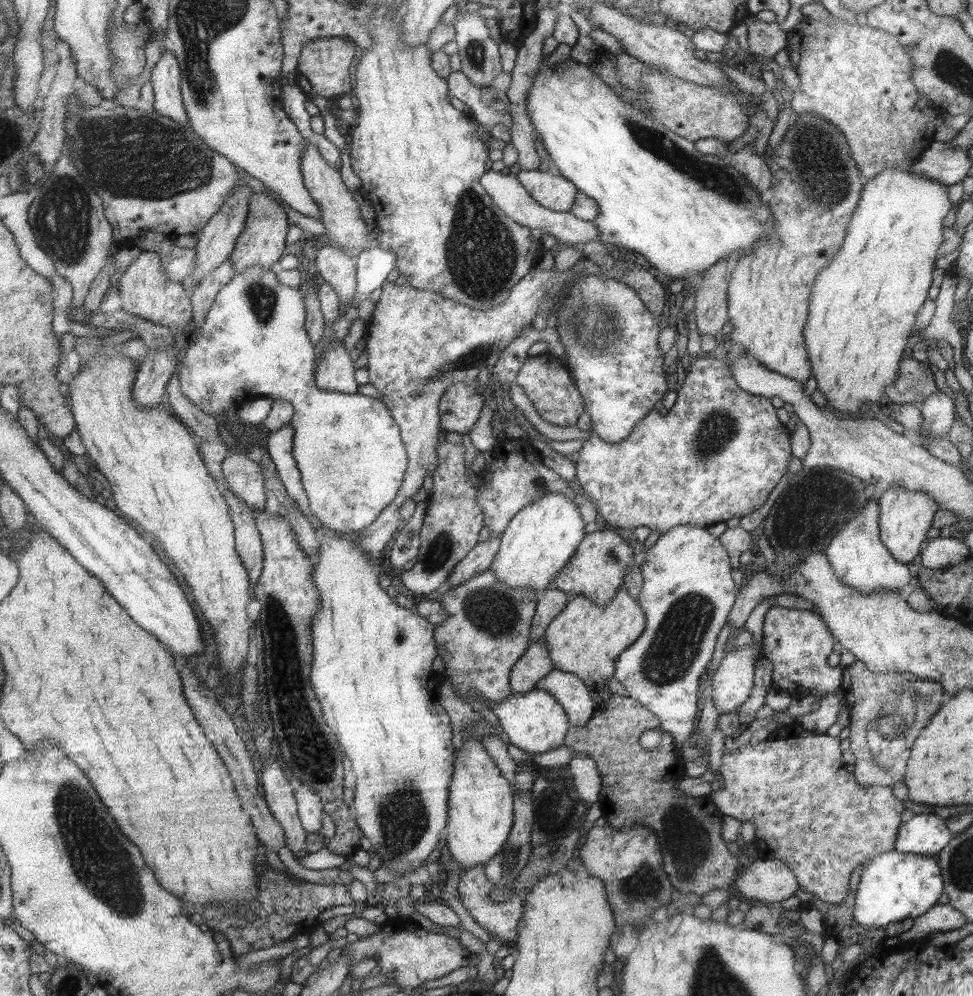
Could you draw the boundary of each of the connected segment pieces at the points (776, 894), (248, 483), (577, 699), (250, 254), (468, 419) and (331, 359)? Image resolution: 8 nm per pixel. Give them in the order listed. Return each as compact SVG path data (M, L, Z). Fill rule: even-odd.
M759 857L748 866L742 865L733 881L738 896L763 904L781 902L797 890L792 870L777 859Z
M236 452L222 460L221 473L227 489L239 497L251 512L264 510L264 479L259 463L251 460L248 454Z
M551 669L547 675L538 680L534 689L549 691L556 698L556 702L564 708L571 728L583 726L591 719L595 705L582 680L569 671Z
M252 194L248 201L248 216L244 223L244 229L241 230L240 237L229 256L229 262L232 262L234 273L240 274L247 268L259 266L262 270L269 270L273 262L283 252L283 240L287 234L287 214L278 204L279 200L271 198L271 194Z
M451 385L440 400L441 428L460 435L468 433L476 424L484 403L488 403L486 394L484 391L477 392L474 385Z
M329 328L325 329L317 345L322 353L314 382L322 391L353 394L357 392L357 386L353 382L353 362L343 350L343 344L339 340L331 340L328 330Z

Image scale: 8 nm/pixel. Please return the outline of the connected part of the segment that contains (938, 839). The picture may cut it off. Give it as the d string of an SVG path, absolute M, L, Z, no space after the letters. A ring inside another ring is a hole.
M915 814L901 825L895 849L936 858L949 841L951 834L943 820L935 814Z

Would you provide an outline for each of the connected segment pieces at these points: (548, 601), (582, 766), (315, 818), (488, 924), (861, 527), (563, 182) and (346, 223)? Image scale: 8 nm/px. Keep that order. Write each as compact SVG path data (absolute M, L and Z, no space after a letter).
M549 586L536 597L535 616L529 630L529 642L543 639L547 625L563 610L567 602L567 593Z
M587 756L571 757L568 768L572 774L575 793L581 800L595 803L601 790L601 778L595 761Z
M305 785L299 786L293 793L296 802L296 814L305 832L317 832L321 828L322 806L320 798Z
M477 863L467 868L459 875L459 882L456 888L460 902L471 918L485 930L490 936L496 937L499 942L506 943L515 941L519 929L520 918L524 916L523 899L514 893L508 901L495 902L489 899L489 891L494 889L493 883L483 873L484 864Z
M877 498L869 499L865 507L857 511L857 515L851 518L847 525L841 527L829 545L825 547L825 555L837 574L837 579L849 587L853 587L861 593L883 589L893 593L903 593L910 590L908 586L909 571L905 564L893 559L887 547L881 542L879 531L879 507Z
M519 170L515 178L542 208L568 212L577 193L575 185L552 170Z
M305 142L305 147L301 149L301 174L304 178L304 186L308 189L308 194L312 196L314 202L320 207L320 222L327 230L327 233L320 241L329 245L340 246L340 248L360 248L364 251L368 246L369 227L364 224L359 215L359 208L352 194L347 190L339 172L331 167L313 147L311 143Z

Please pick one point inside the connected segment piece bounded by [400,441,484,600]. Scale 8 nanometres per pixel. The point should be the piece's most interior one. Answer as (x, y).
(450, 528)

